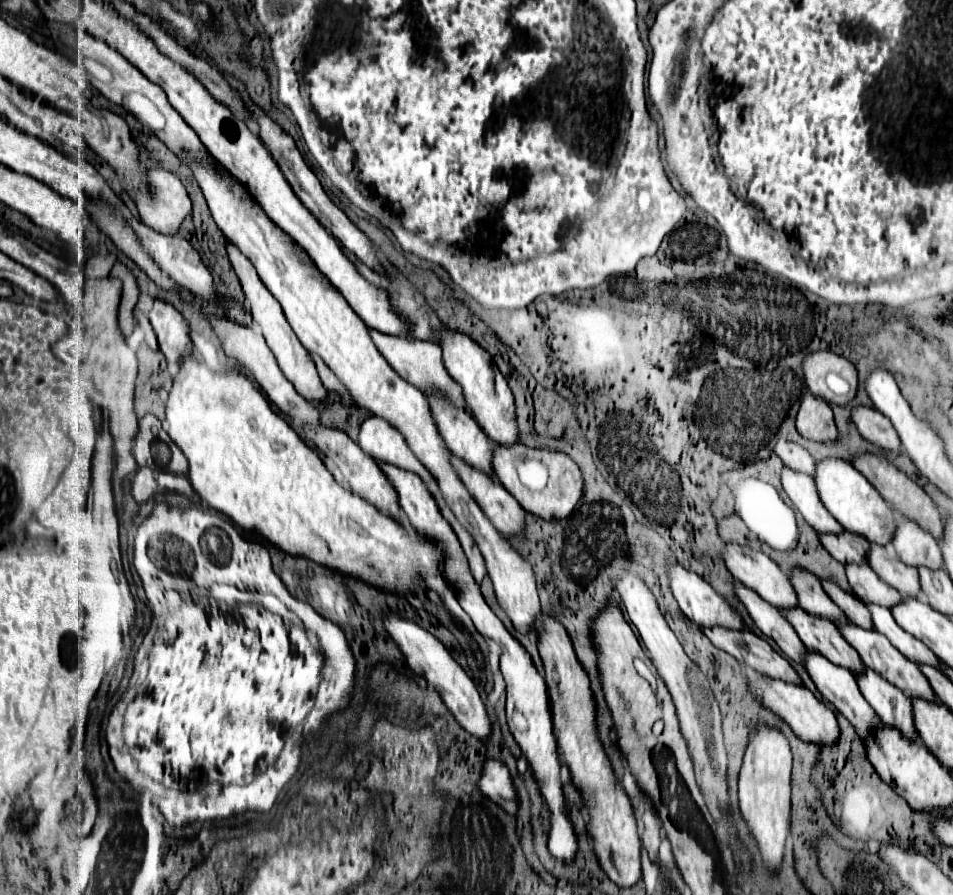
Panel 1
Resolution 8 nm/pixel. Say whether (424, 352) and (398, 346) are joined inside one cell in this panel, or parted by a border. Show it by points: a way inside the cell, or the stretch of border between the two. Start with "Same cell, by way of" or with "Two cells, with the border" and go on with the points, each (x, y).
Same cell, by way of (411, 353)

